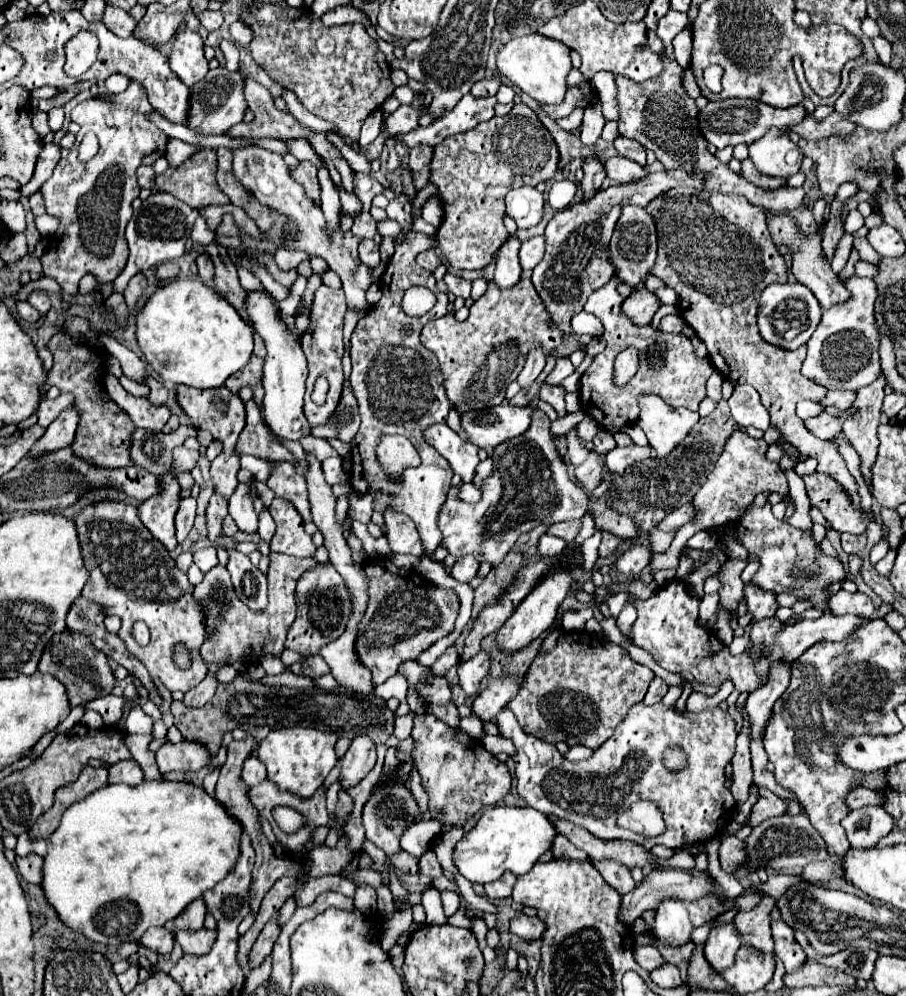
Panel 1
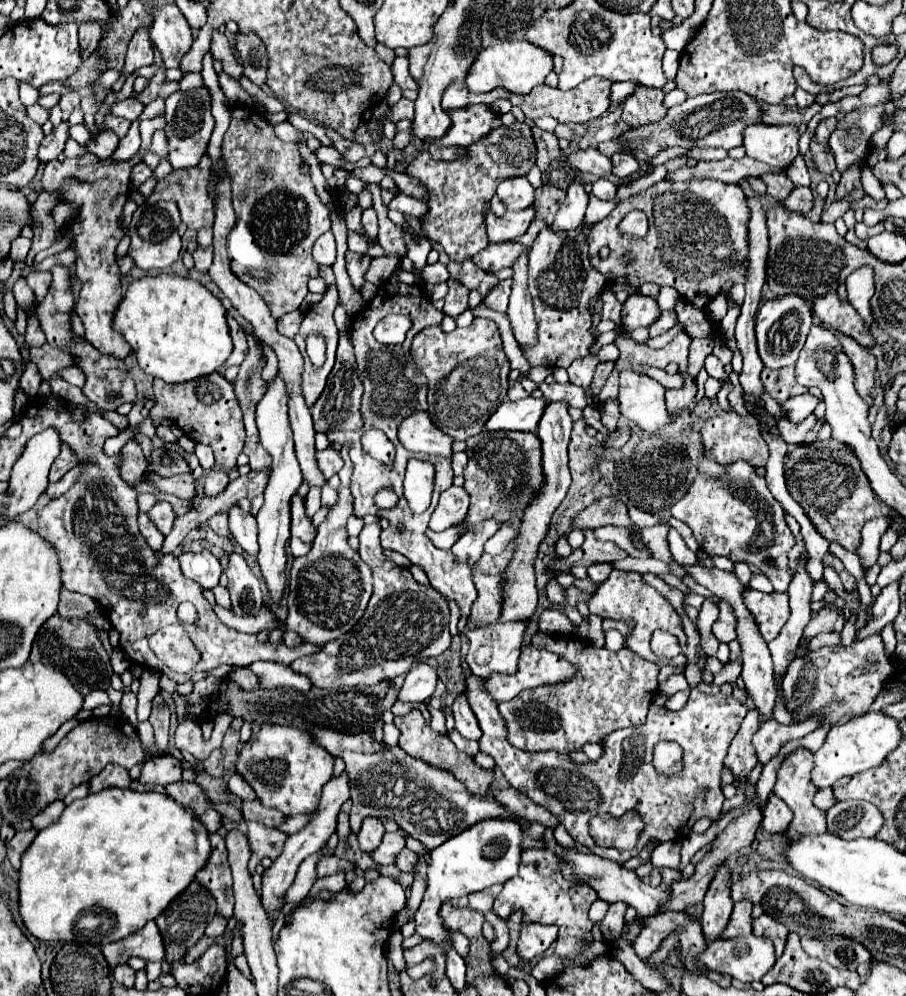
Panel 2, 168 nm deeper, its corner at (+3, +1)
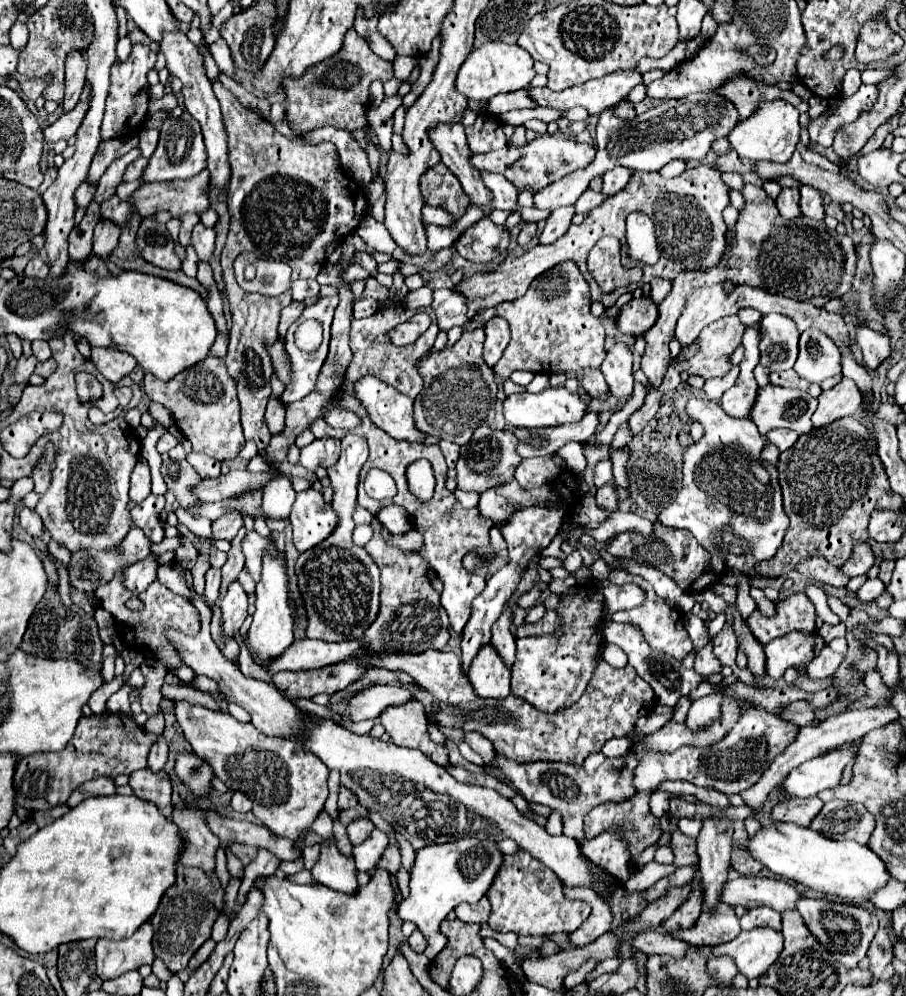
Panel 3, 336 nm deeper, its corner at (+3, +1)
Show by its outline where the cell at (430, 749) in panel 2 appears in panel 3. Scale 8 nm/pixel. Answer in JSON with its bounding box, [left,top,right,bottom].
[381,701,449,767]

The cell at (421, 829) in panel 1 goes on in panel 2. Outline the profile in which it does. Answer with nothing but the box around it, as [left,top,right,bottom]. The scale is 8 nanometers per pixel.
[369,831,405,865]

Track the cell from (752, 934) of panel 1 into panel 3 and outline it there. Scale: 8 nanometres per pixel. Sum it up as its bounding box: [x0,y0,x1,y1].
[673,903,741,945]

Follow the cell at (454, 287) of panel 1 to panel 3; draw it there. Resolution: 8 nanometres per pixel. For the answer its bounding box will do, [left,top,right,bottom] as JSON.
[433,289,467,331]

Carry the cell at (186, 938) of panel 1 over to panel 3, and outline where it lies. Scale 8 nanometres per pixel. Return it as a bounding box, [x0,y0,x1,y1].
[189,939,215,969]

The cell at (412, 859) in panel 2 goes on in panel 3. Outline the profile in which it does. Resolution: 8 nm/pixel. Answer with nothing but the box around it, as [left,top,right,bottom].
[377,845,401,875]

